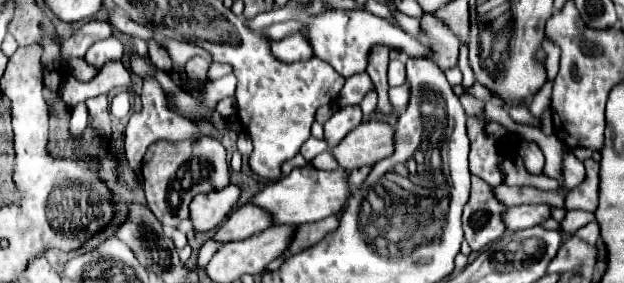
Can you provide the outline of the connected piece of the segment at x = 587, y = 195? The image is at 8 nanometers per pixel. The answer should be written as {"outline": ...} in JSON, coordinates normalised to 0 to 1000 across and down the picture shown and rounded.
{"outline":[[[944,558],[944,565],[938,565],[938,594],[941,594],[938,643],[909,686],[909,742],[918,742],[918,735],[931,735],[931,742],[944,742],[944,749],[957,742],[957,714],[960,714],[960,572]]]}

